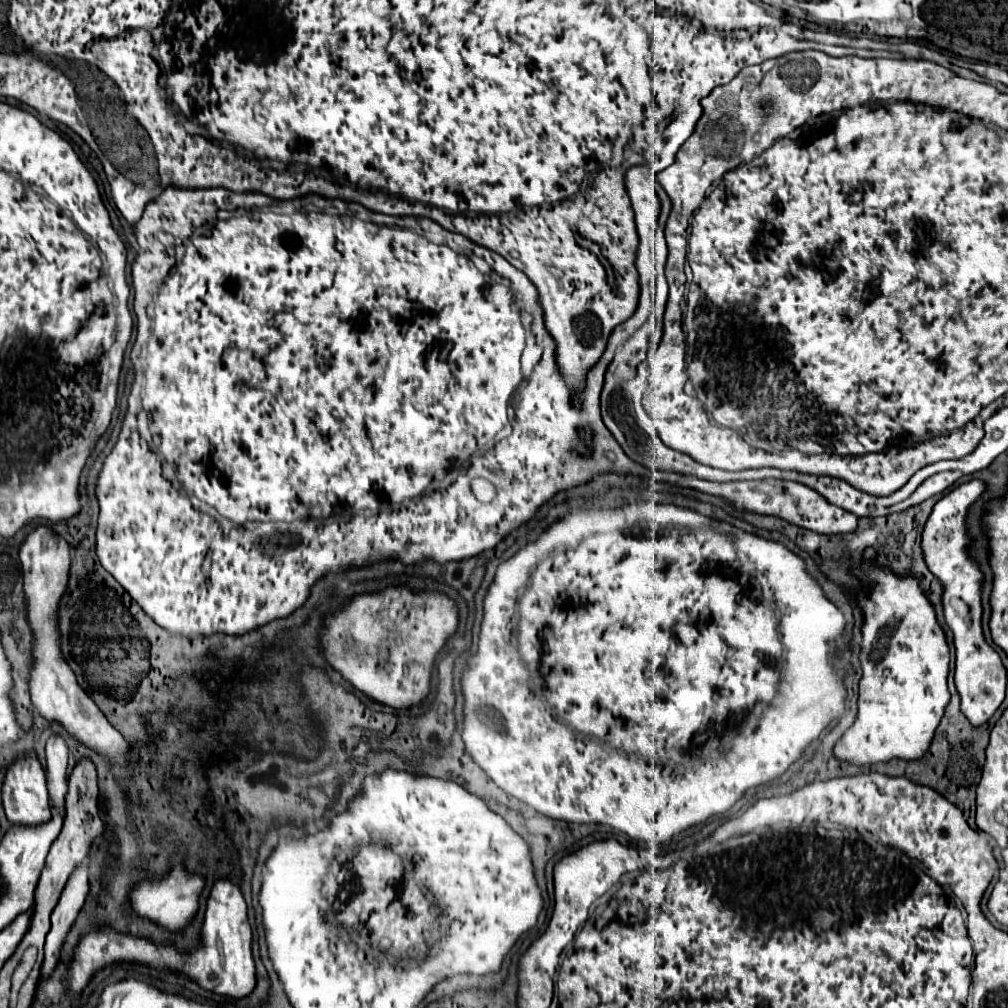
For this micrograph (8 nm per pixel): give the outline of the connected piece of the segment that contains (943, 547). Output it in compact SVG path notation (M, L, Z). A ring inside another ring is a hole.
M972 479L952 489L934 505L922 535L926 565L944 583L944 597L942 597L944 615L948 627L954 633L954 647L956 647L954 685L962 699L962 713L974 727L984 725L996 713L1006 693L1006 669L1000 661L1000 655L984 641L982 635L984 573L980 571L980 565L970 557L972 539L966 533L968 509L984 491L986 491L986 483L978 479Z

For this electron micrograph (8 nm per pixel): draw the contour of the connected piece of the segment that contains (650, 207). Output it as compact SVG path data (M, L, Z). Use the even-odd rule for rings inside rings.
M638 165L626 173L626 191L636 213L636 229L640 239L654 235L656 217L660 211L660 199L654 187L654 173L648 165Z

